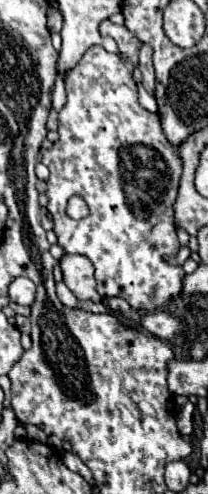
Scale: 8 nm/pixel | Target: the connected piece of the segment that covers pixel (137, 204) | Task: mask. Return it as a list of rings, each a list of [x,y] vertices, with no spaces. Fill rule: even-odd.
[[[104,20],[100,24],[100,34],[102,36],[112,36],[118,44],[118,52],[112,54],[112,52],[106,52],[102,46],[94,46],[90,48],[82,60],[68,72],[66,76],[66,94],[68,94],[68,100],[62,108],[62,112],[58,114],[58,134],[60,134],[60,140],[50,148],[50,150],[42,150],[40,152],[40,162],[46,164],[50,168],[50,178],[48,178],[48,190],[46,190],[46,196],[48,196],[48,212],[54,220],[54,234],[58,236],[58,244],[62,246],[62,250],[66,254],[82,254],[86,258],[90,258],[90,262],[94,264],[94,270],[96,270],[96,282],[98,282],[98,294],[102,298],[112,298],[112,296],[120,296],[124,298],[134,310],[142,310],[142,312],[152,312],[156,308],[160,308],[162,304],[166,304],[170,298],[174,298],[178,292],[180,292],[180,286],[182,286],[182,278],[184,278],[184,270],[180,266],[172,266],[172,256],[176,254],[176,250],[168,250],[168,244],[158,244],[154,242],[154,228],[164,220],[164,216],[170,212],[170,208],[174,206],[176,202],[176,196],[178,196],[178,184],[180,184],[180,176],[182,176],[182,160],[180,160],[180,154],[178,154],[178,148],[174,144],[168,142],[166,134],[162,132],[162,126],[160,126],[160,116],[158,114],[150,114],[148,110],[144,110],[140,104],[138,104],[138,88],[136,88],[136,82],[132,78],[132,68],[138,64],[138,50],[140,50],[140,44],[138,40],[134,40],[134,36],[130,36],[130,32],[126,32],[124,26],[116,26],[108,20]],[[72,196],[80,196],[84,198],[84,202],[88,204],[88,210],[90,214],[82,220],[72,220],[70,216],[66,216],[66,204]]]

